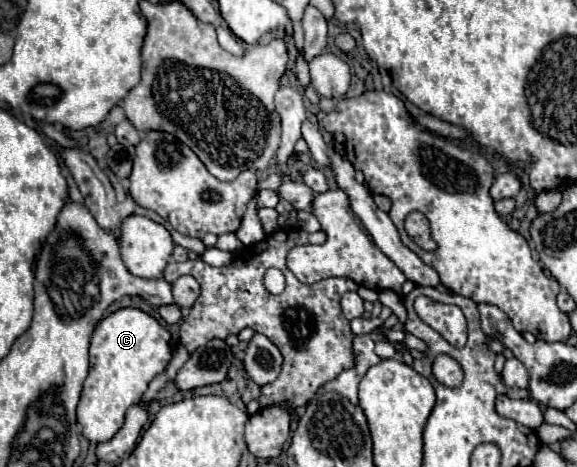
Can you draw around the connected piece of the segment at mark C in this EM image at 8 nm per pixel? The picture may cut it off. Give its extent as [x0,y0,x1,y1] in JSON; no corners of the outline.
[77,307,171,443]

